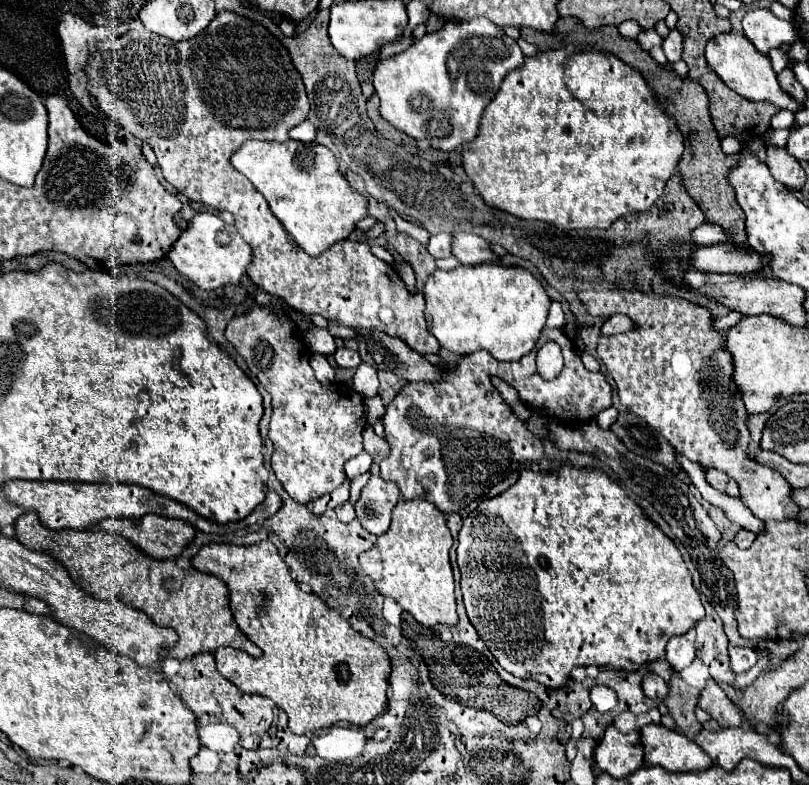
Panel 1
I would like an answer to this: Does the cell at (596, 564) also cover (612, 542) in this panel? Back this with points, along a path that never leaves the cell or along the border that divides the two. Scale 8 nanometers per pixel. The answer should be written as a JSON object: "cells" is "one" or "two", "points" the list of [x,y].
{"cells":"one","points":[[604,554]]}

